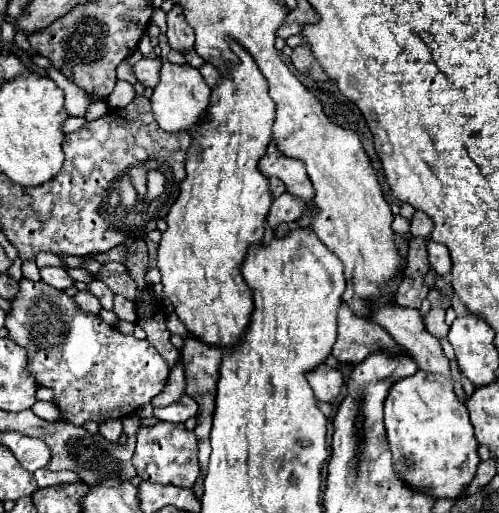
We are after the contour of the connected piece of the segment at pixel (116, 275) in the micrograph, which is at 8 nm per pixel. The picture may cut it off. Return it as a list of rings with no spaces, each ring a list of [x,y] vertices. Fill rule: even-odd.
[[[106,263],[106,265],[102,265],[96,279],[102,279],[114,293],[120,293],[130,301],[134,301],[138,297],[138,287],[136,287],[134,279],[130,277],[126,265],[122,265],[122,263]]]

